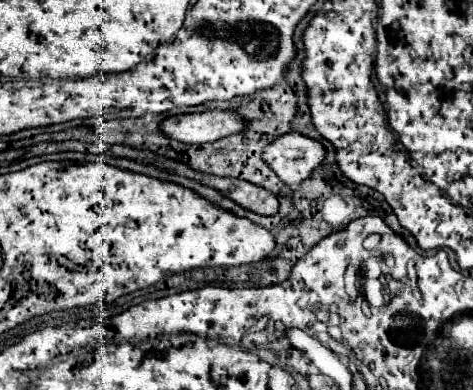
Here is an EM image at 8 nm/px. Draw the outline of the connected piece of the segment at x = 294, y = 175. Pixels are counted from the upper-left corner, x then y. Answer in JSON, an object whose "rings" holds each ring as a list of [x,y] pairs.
{"rings":[[[291,131],[275,139],[275,143],[263,151],[263,159],[271,163],[271,169],[283,183],[297,187],[311,177],[315,167],[323,163],[325,147],[317,139]]]}

